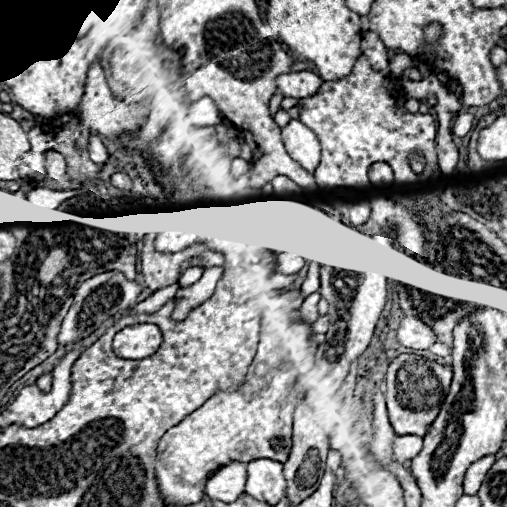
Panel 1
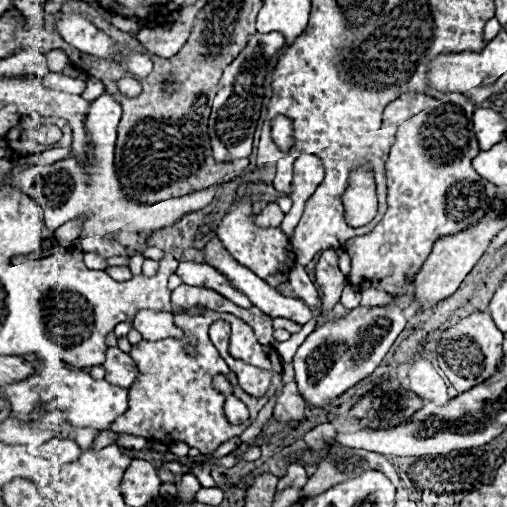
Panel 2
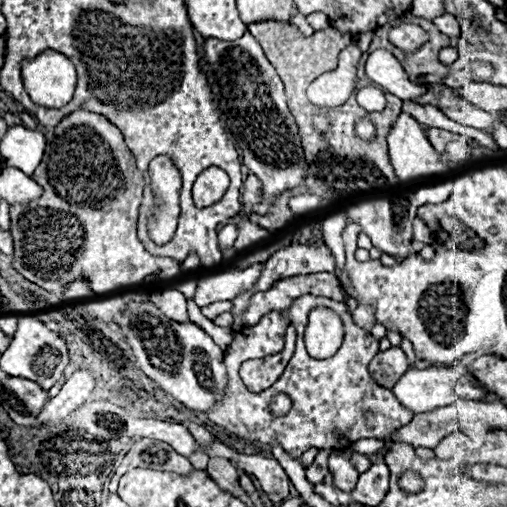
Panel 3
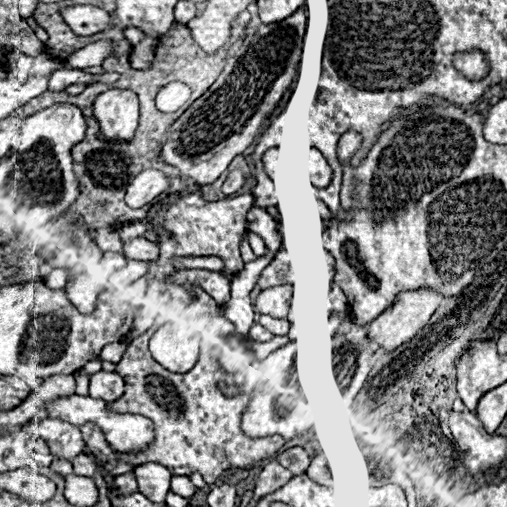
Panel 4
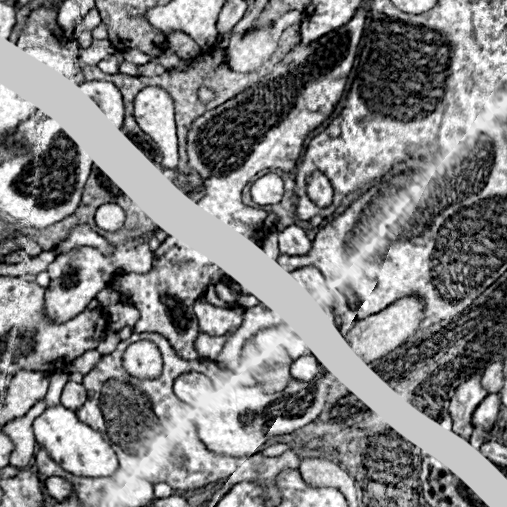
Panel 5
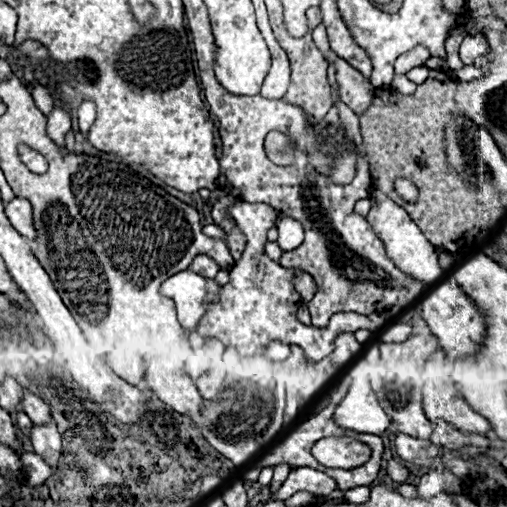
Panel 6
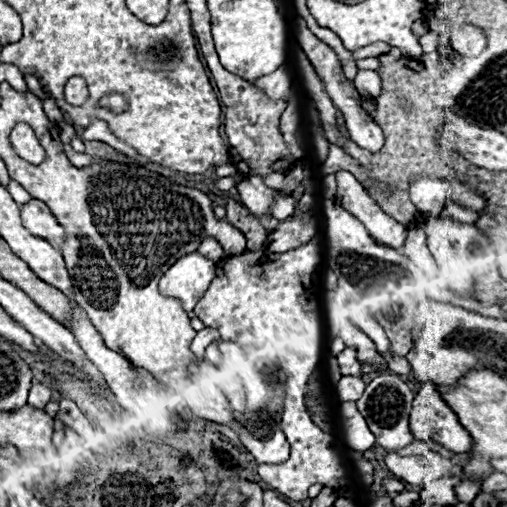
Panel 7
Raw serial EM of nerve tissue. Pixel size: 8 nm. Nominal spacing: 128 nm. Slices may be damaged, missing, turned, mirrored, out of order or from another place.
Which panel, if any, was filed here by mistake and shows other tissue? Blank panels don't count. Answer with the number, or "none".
none

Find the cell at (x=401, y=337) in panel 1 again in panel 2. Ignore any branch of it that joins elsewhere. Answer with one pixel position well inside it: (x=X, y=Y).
(x=425, y=383)

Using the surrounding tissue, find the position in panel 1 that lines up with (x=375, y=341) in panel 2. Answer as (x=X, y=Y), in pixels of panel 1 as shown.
(x=370, y=303)

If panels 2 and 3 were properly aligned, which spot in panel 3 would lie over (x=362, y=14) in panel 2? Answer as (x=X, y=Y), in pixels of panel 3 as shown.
(x=137, y=22)

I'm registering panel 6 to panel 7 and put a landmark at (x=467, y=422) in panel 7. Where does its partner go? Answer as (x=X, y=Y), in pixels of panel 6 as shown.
(x=477, y=411)

